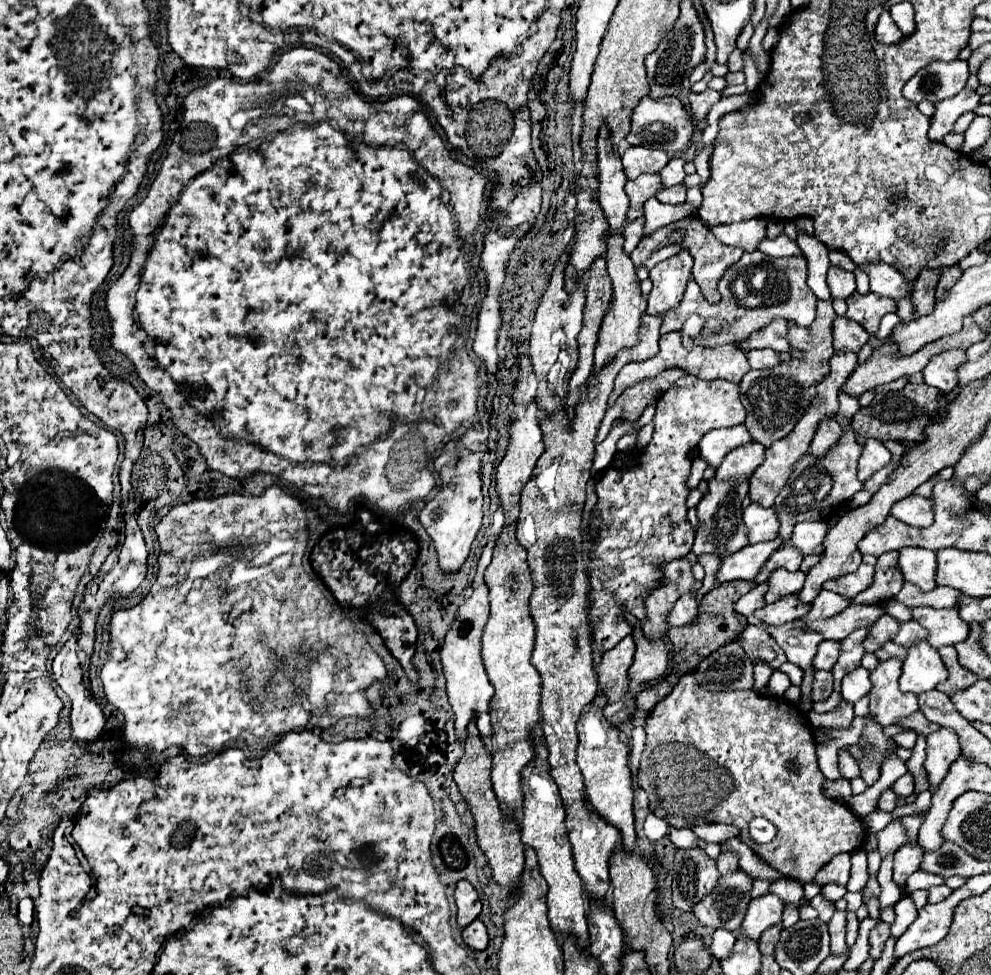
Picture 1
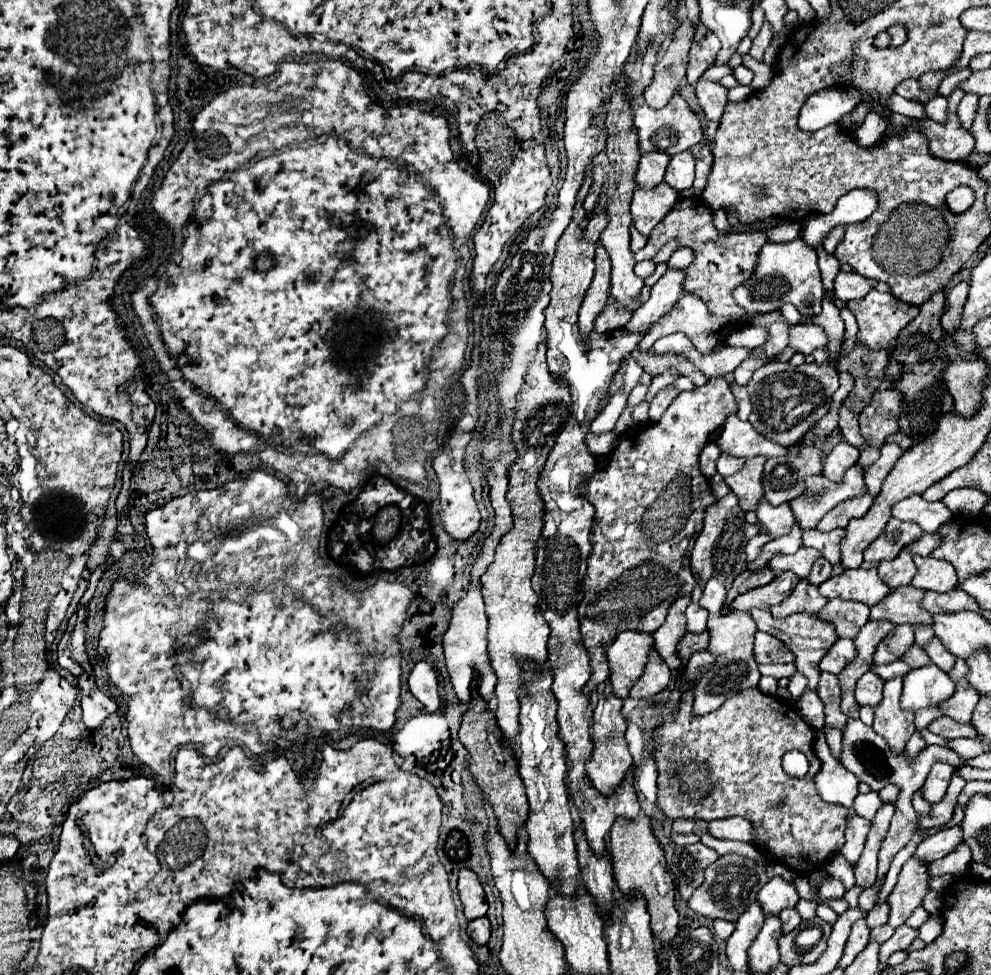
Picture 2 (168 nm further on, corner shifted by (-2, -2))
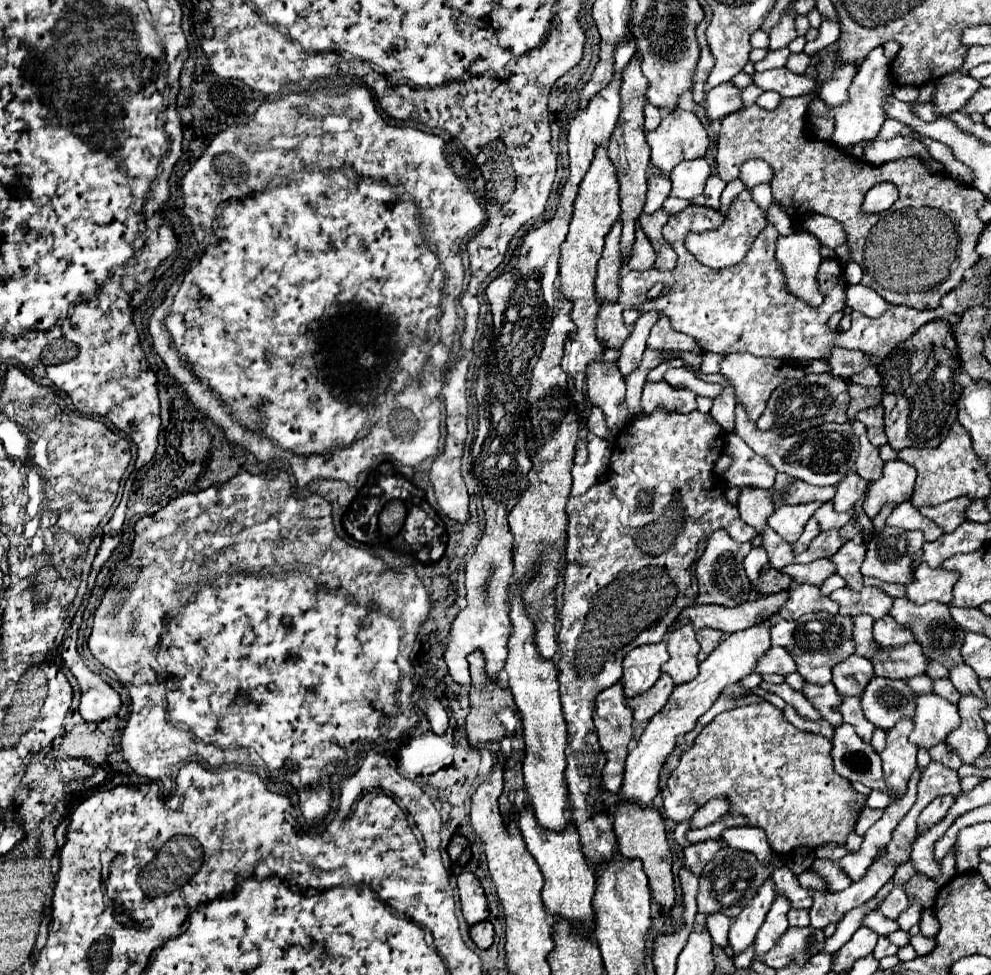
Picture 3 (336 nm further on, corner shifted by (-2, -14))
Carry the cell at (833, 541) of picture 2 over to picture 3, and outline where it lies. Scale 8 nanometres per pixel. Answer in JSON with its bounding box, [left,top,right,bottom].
[830,541,866,591]

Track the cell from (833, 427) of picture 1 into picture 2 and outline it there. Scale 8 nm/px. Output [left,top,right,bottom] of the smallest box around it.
[824,441,860,481]

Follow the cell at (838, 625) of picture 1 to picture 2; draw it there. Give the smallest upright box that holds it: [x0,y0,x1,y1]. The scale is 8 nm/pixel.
[870,585,932,625]

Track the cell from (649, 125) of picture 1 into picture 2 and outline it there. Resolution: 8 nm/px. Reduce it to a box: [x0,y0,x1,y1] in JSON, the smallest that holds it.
[634,95,702,155]

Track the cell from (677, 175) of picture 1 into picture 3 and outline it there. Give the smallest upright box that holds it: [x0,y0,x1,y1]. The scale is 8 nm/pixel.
[670,159,710,201]

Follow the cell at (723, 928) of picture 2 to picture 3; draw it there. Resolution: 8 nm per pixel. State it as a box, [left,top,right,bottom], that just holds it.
[706,915,732,949]

